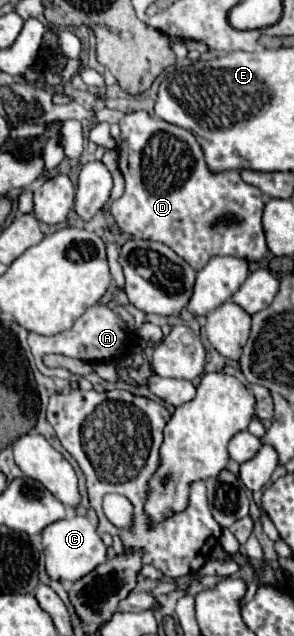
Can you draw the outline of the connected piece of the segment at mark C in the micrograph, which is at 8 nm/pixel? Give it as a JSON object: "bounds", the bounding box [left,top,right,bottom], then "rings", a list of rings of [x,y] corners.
{"bounds":[43,516,107,582],"rings":[[[71,516],[49,524],[43,532],[43,554],[45,554],[45,568],[51,580],[59,582],[75,582],[95,570],[99,564],[107,560],[107,548],[97,534],[95,526],[85,516]]]}

